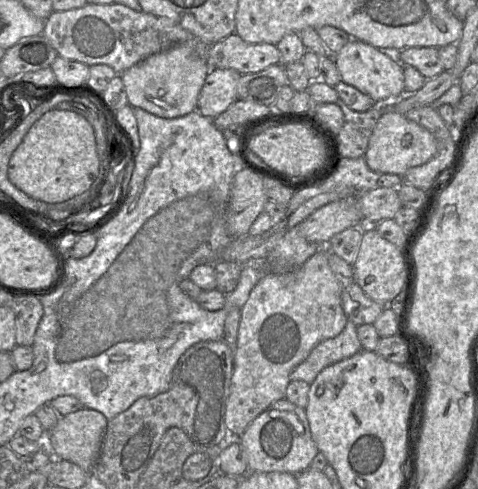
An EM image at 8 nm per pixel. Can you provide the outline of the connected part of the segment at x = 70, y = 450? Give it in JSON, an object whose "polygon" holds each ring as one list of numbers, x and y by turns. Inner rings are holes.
{"polygon":[[85,407,62,416,57,425,47,432,53,446,53,457,71,461,87,473,95,473,107,425,108,419,101,412]]}

